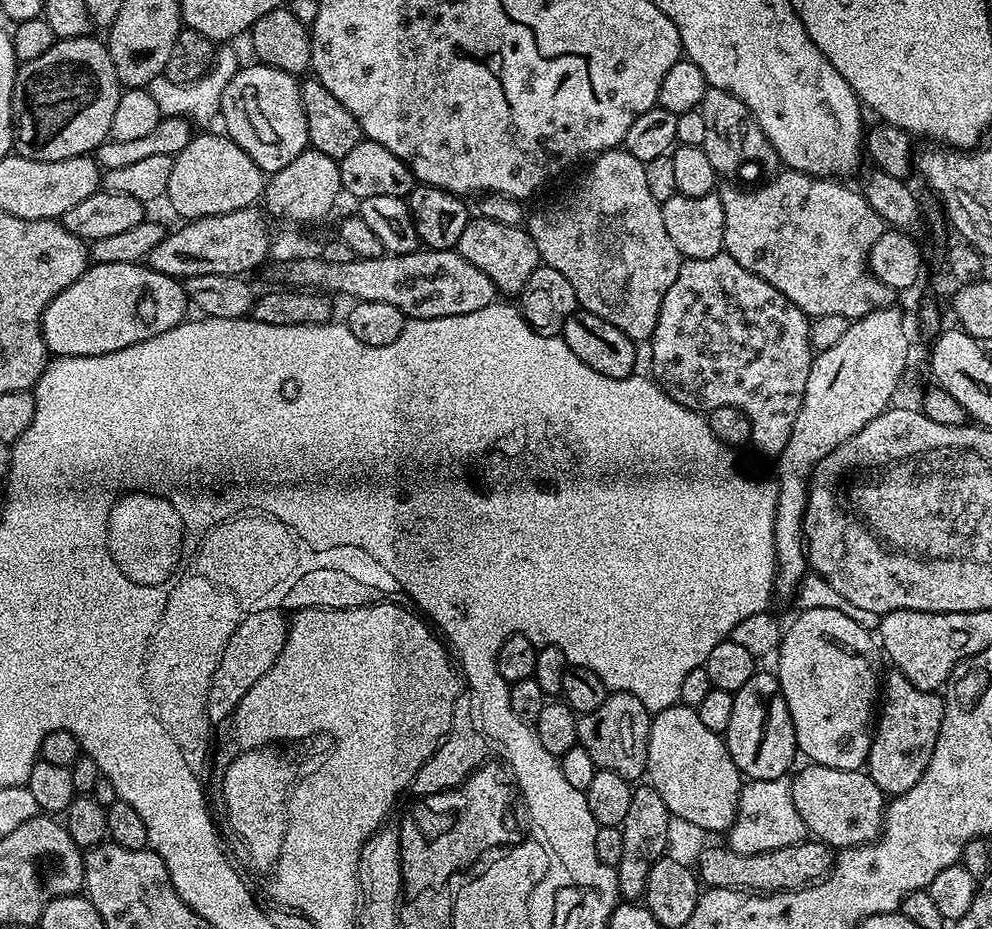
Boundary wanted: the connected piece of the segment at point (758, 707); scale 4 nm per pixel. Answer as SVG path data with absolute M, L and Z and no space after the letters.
M756 671L750 682L734 693L734 710L726 733L726 743L736 769L748 780L779 780L789 775L788 767L792 759L798 756L794 722L780 689L780 681L771 671Z

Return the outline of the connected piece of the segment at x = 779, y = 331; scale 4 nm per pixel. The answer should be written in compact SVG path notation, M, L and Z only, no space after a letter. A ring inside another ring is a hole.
M721 254L705 260L690 260L681 263L680 273L674 278L670 290L666 290L664 301L660 304L660 316L656 319L656 330L650 337L651 344L652 364L656 367L655 379L670 399L693 410L711 410L718 406L734 406L738 410L742 410L742 414L746 414L746 418L752 427L751 447L756 447L764 456L779 457L781 447L790 438L790 430L794 426L798 410L804 404L806 382L812 369L814 349L808 313L803 312L796 303L783 296L777 288L770 286L768 280L763 280L762 277L756 276L753 272L747 272L730 255Z

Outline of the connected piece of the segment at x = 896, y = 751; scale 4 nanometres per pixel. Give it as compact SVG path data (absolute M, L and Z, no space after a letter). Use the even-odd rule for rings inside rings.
M900 672L889 673L882 684L882 707L874 724L866 771L881 792L895 798L915 786L930 766L944 721L944 700L936 692L918 690Z

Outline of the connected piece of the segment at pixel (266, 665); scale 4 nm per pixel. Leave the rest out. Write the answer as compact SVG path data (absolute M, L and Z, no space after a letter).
M272 612L252 616L244 623L239 635L232 640L231 648L228 648L227 656L224 656L224 663L216 674L215 684L212 684L211 712L214 720L224 724L233 719L233 712L242 702L242 698L246 698L246 690L250 690L250 686L254 686L254 682L258 682L258 678L262 678L266 670L270 670L270 666L274 666L272 656L280 646L283 635L283 620Z

